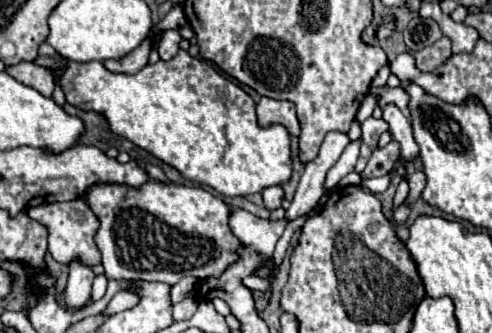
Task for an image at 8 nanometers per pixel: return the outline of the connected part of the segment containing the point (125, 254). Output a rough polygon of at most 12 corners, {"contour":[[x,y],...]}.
{"contour":[[94,184],[106,276],[176,284],[238,262],[200,186]]}

